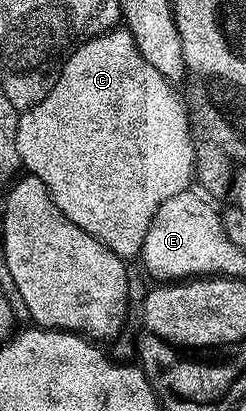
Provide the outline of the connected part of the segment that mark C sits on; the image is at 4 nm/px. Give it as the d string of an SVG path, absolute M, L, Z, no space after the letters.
M113 28L106 34L97 34L95 38L87 39L71 56L67 62L60 67L54 88L36 106L31 106L28 110L20 114L18 124L18 156L20 165L27 173L33 174L50 192L54 204L70 219L78 228L82 228L90 236L94 236L106 248L110 248L120 258L131 260L139 255L144 248L146 232L152 223L152 217L158 212L158 208L170 196L178 196L178 192L189 189L193 185L196 172L196 144L192 132L190 121L190 110L184 107L182 99L176 95L177 87L168 82L154 64L146 64L142 52L138 52L138 44L134 36L126 28Z

